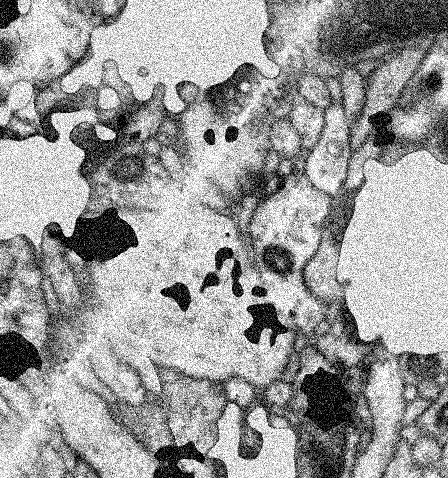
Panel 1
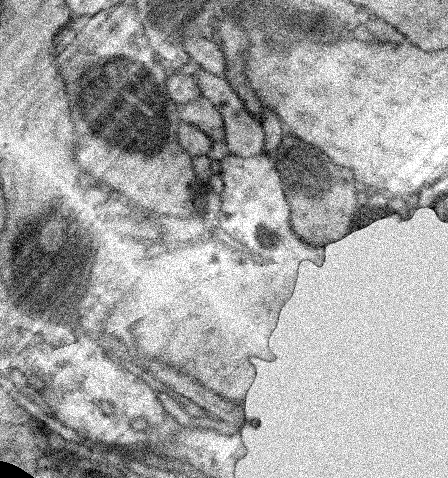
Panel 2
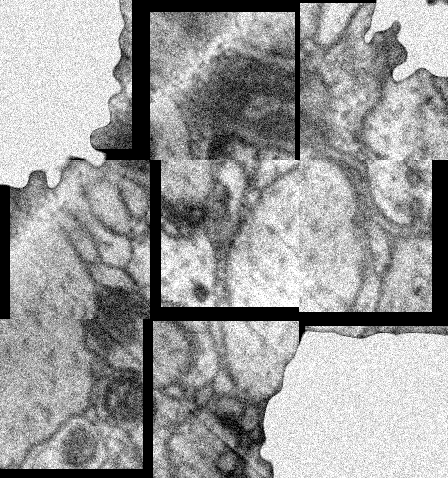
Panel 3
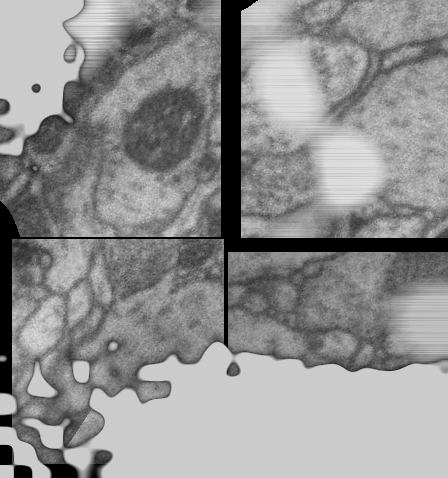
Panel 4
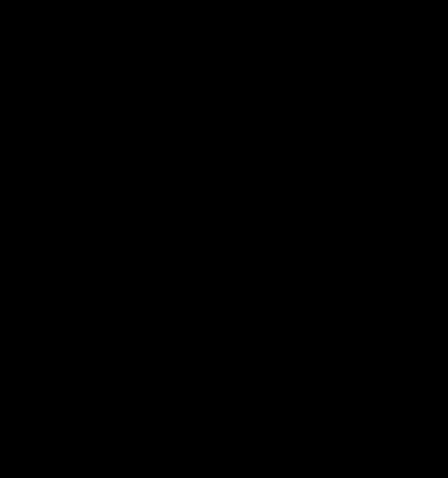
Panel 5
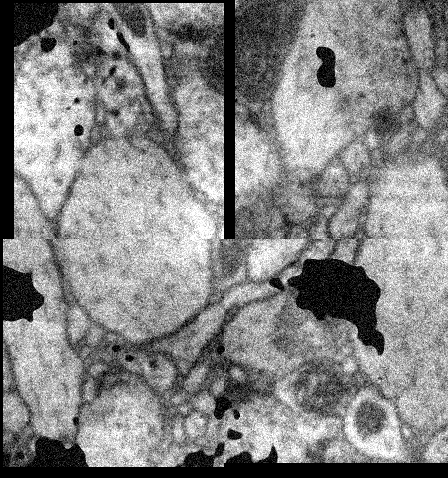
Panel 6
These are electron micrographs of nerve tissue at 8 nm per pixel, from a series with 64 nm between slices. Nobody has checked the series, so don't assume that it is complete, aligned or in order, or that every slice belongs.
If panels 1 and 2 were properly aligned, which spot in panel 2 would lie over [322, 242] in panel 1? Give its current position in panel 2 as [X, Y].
[292, 195]

